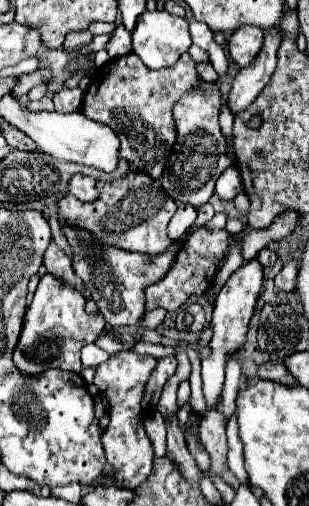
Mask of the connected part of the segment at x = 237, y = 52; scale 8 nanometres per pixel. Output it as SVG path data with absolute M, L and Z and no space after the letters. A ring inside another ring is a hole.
M241 26L227 40L229 56L243 68L247 66L263 46L263 30L257 26Z

